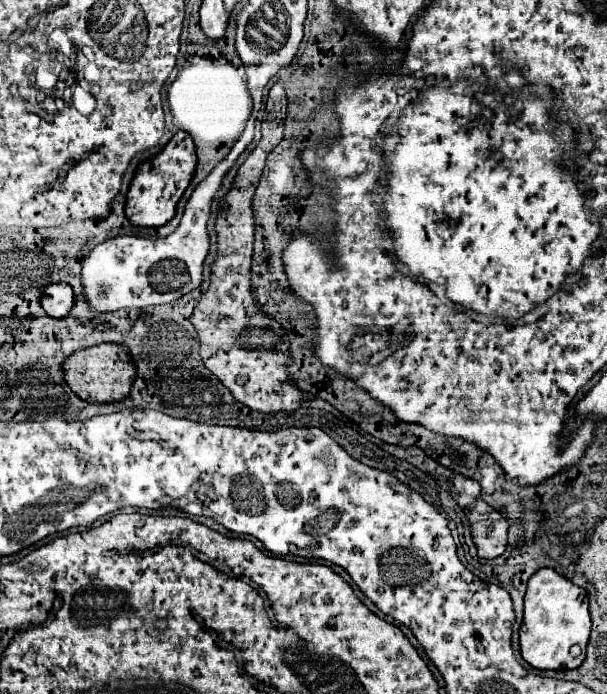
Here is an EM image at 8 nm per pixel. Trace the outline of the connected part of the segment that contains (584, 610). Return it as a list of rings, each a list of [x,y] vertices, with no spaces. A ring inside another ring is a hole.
[[[554,569],[536,571],[524,597],[524,621],[520,631],[520,651],[524,661],[534,669],[576,669],[584,661],[584,651],[590,639],[588,595],[582,587],[558,575]],[[580,645],[582,655],[572,657],[570,647]]]

